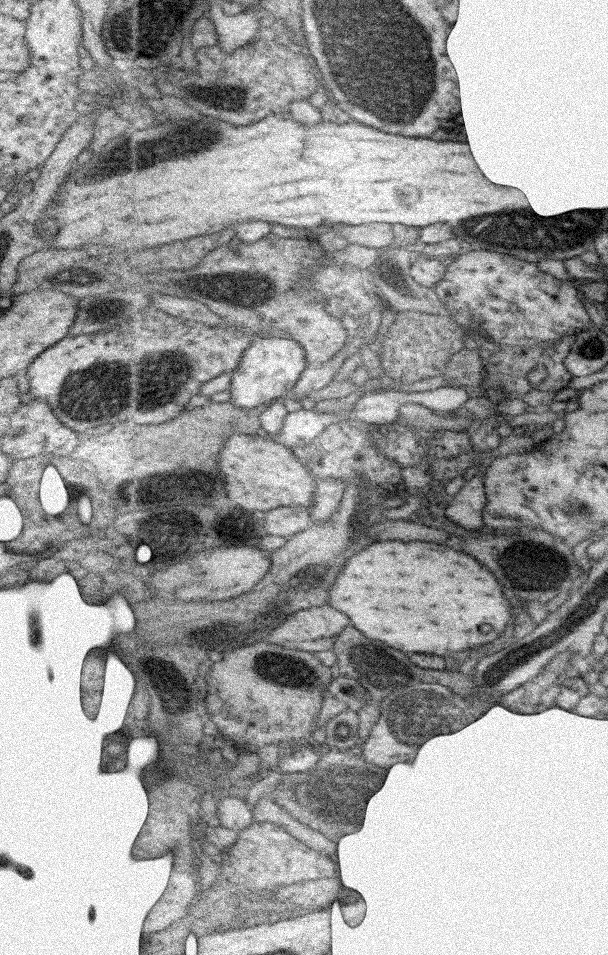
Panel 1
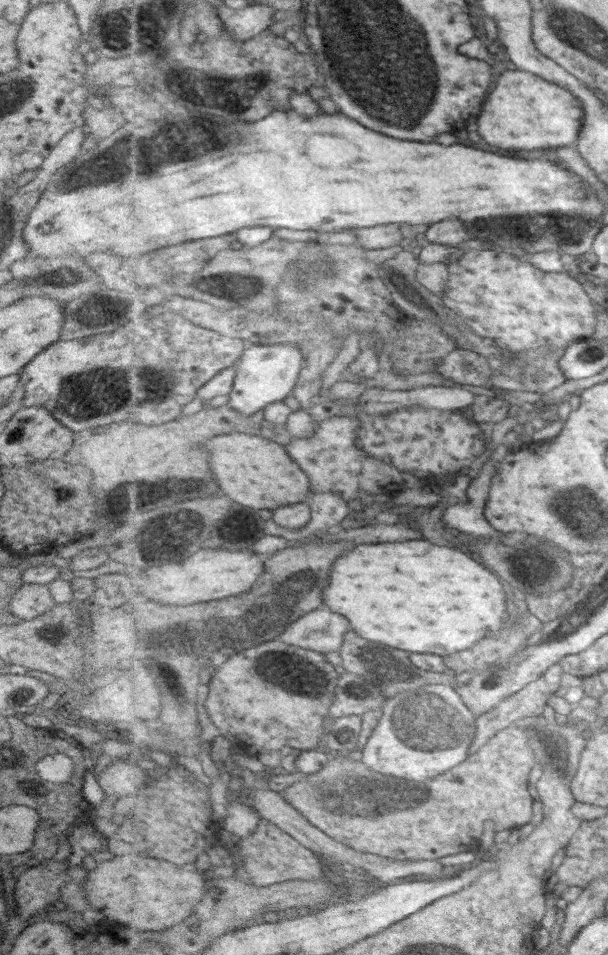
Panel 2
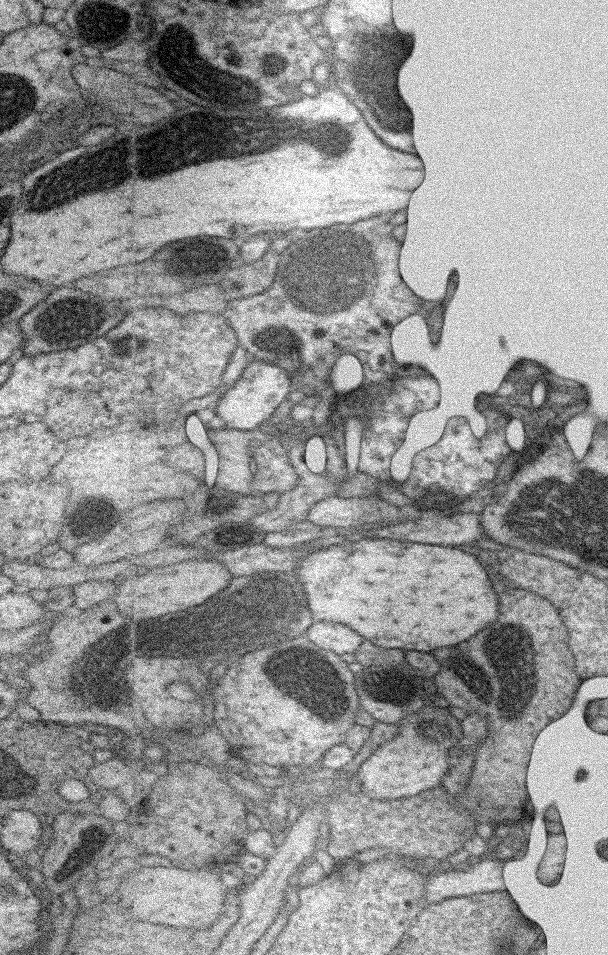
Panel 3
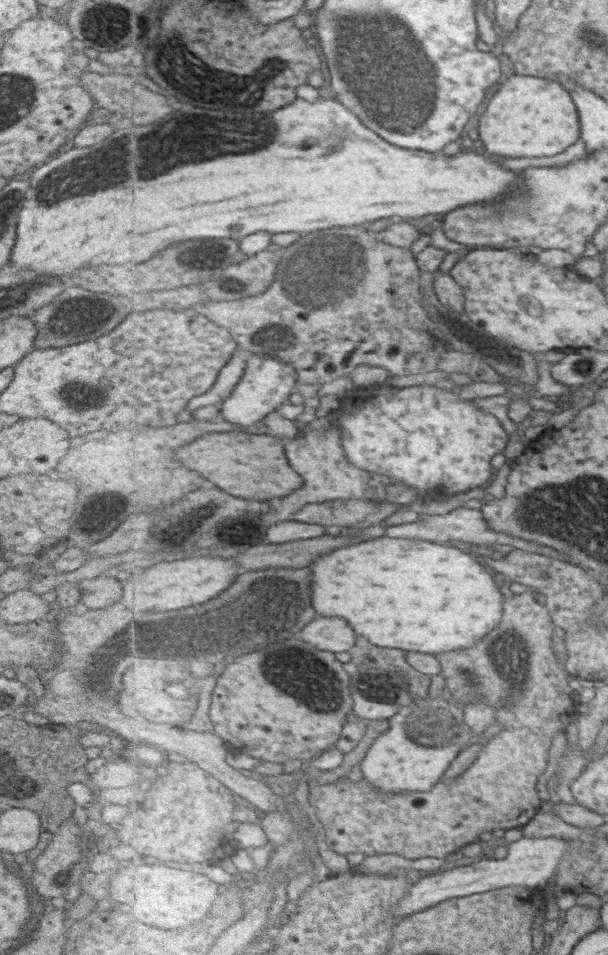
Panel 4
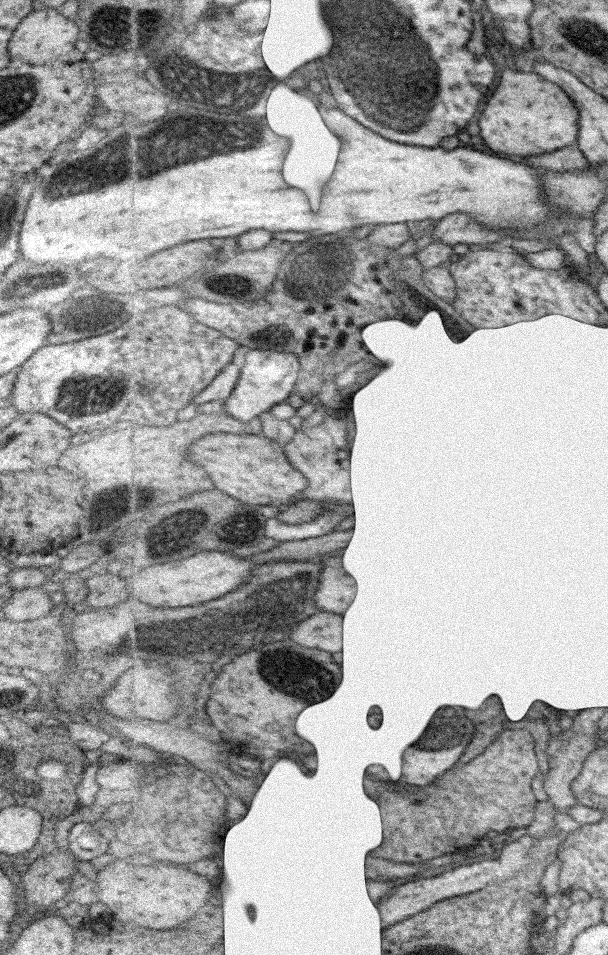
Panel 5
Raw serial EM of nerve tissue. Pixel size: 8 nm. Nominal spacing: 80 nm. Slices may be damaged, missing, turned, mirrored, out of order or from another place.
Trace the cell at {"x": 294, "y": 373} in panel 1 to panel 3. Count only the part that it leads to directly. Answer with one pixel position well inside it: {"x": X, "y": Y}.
{"x": 265, "y": 386}

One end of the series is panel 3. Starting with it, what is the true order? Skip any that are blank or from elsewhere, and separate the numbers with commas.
3, 4, 5, 2, 1

